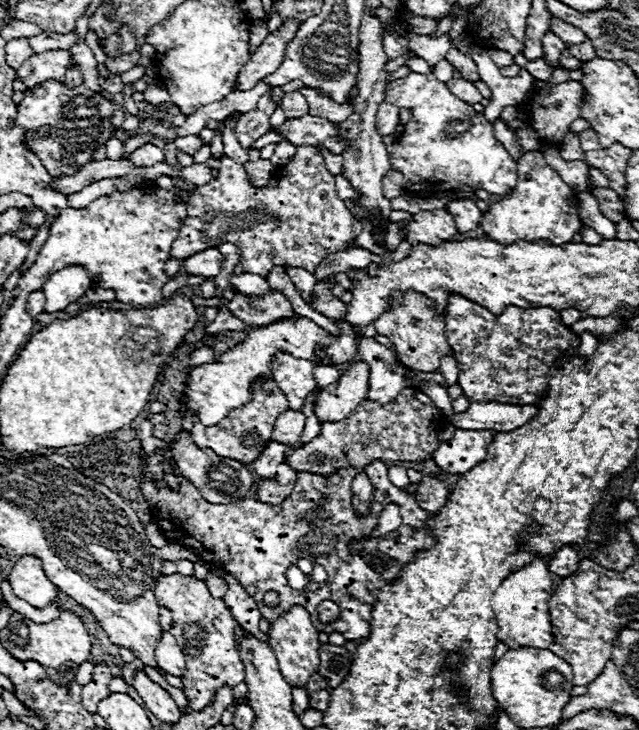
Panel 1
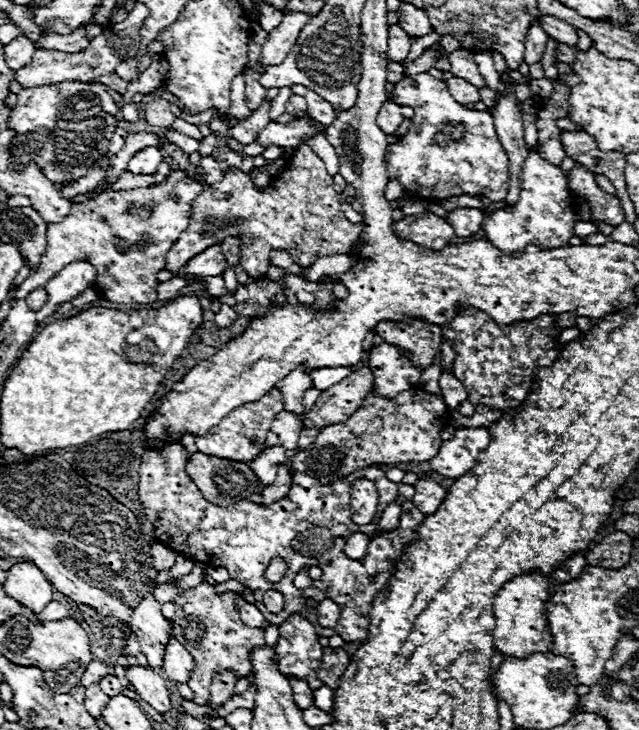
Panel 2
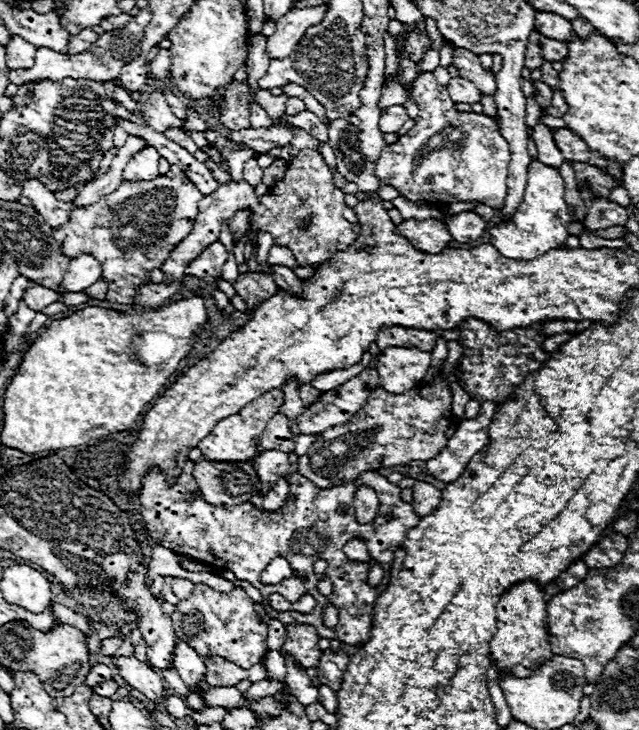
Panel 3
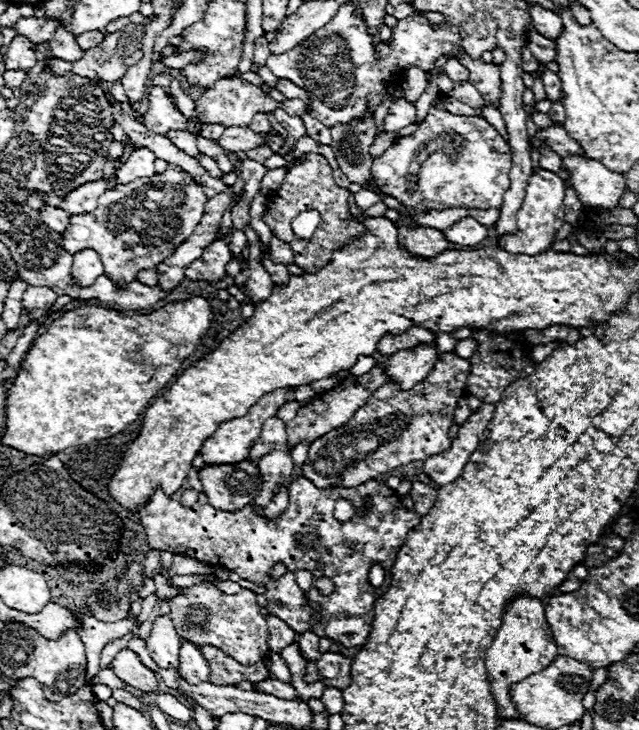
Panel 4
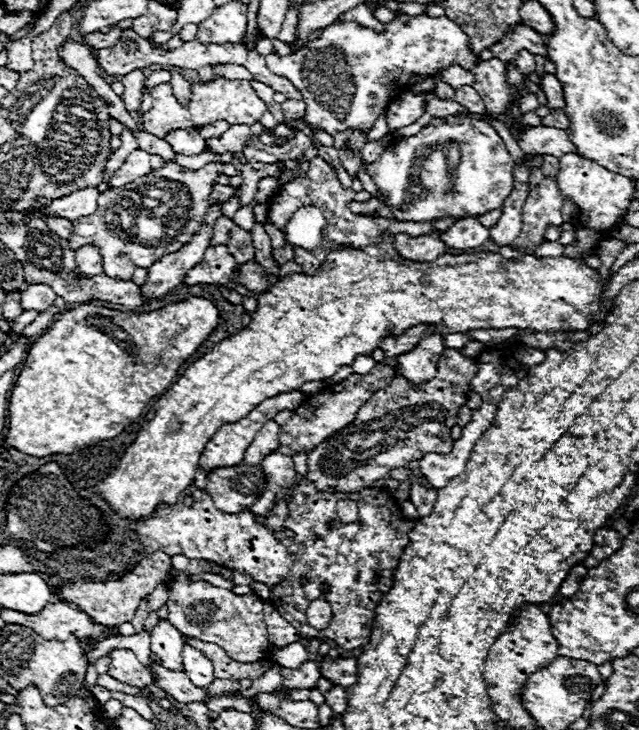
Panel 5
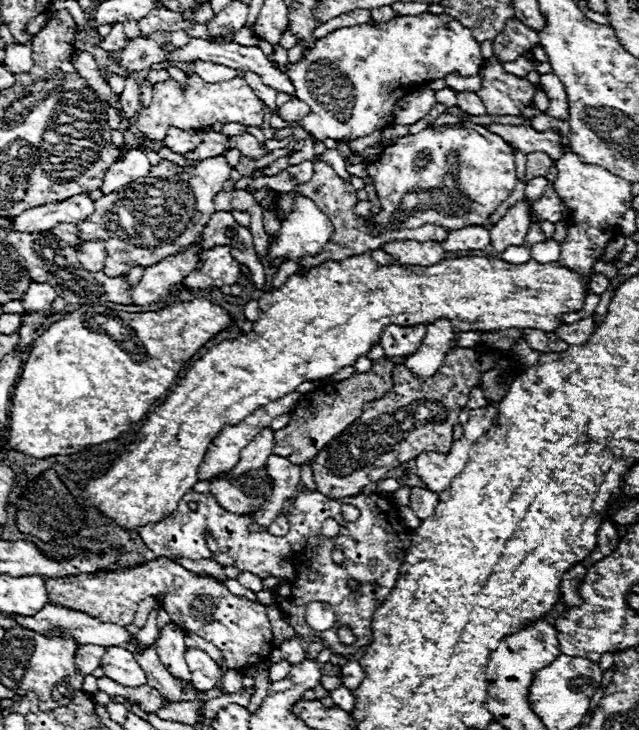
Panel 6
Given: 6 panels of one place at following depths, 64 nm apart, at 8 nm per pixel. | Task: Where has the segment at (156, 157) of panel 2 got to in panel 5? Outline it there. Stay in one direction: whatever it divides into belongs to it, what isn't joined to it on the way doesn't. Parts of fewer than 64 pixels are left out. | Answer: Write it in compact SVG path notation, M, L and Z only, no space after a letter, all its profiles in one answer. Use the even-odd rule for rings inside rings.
M136 148L128 158L126 162L112 174L110 178L110 188L120 188L124 184L130 184L146 174L152 172L152 166L150 166L150 154Z

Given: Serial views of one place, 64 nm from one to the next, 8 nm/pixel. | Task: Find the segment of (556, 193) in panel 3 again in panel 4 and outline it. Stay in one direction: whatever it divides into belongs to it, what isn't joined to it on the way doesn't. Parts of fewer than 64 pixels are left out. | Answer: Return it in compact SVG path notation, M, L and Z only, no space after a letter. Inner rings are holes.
M540 170L538 174L530 176L528 188L526 188L526 198L518 210L518 230L512 236L502 236L498 240L500 248L510 252L510 254L526 254L526 256L536 256L544 252L554 240L554 232L564 224L564 184L562 178L554 172Z

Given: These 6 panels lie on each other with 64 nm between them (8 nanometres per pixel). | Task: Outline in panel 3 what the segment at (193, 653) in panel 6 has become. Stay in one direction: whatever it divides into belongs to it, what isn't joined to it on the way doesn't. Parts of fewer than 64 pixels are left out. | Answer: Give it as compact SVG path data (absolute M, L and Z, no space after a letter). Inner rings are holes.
M182 640L176 642L172 668L178 670L180 678L184 680L184 684L188 688L194 686L194 684L198 684L198 682L202 682L204 676L206 676L206 664L198 656L198 652L194 648L186 646L186 642L182 642Z

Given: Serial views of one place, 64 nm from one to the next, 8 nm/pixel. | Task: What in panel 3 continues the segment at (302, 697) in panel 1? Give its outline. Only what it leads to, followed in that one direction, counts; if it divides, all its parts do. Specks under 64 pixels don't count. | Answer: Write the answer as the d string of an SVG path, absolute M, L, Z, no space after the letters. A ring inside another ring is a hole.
M286 658L286 670L288 670L288 676L286 676L286 684L290 686L294 698L302 704L302 706L308 706L312 702L316 702L318 698L318 686L314 686L306 674L306 670L302 670L302 666L298 666L292 658Z

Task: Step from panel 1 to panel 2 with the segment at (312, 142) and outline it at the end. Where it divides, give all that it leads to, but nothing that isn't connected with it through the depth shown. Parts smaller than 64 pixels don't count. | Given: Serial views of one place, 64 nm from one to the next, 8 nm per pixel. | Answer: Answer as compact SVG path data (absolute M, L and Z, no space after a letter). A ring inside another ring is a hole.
M296 120L296 122L290 122L290 124L276 124L276 122L270 122L266 128L262 128L254 142L262 144L264 148L268 146L282 146L282 148L292 148L296 146L302 138L308 138L308 136L314 136L318 134L316 128L312 128L306 120Z

